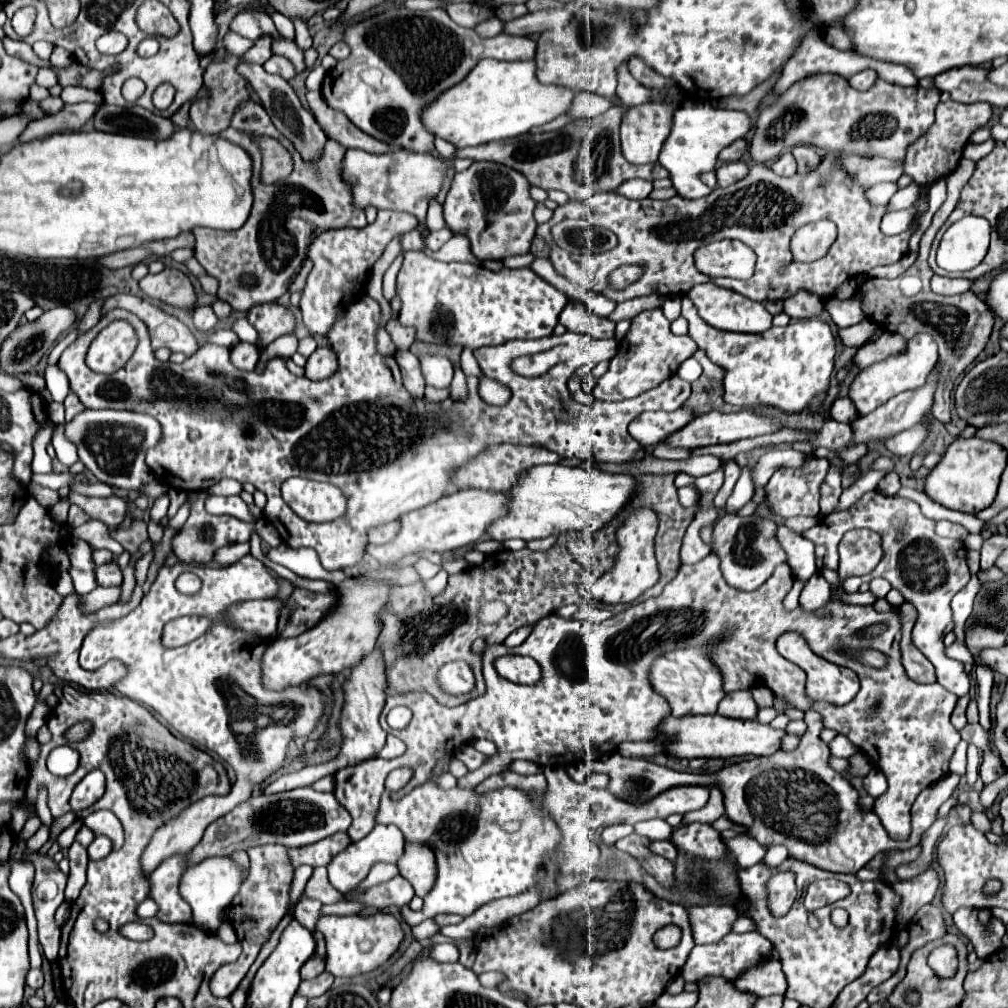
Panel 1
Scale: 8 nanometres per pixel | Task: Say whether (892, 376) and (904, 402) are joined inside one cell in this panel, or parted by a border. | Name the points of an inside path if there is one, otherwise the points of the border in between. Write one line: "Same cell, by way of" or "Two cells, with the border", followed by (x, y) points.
Two cells, with the border (859, 416), (872, 413), (877, 407), (884, 405), (889, 399), (892, 399), (899, 393), (919, 389), (919, 387), (925, 385), (929, 375), (935, 371)

